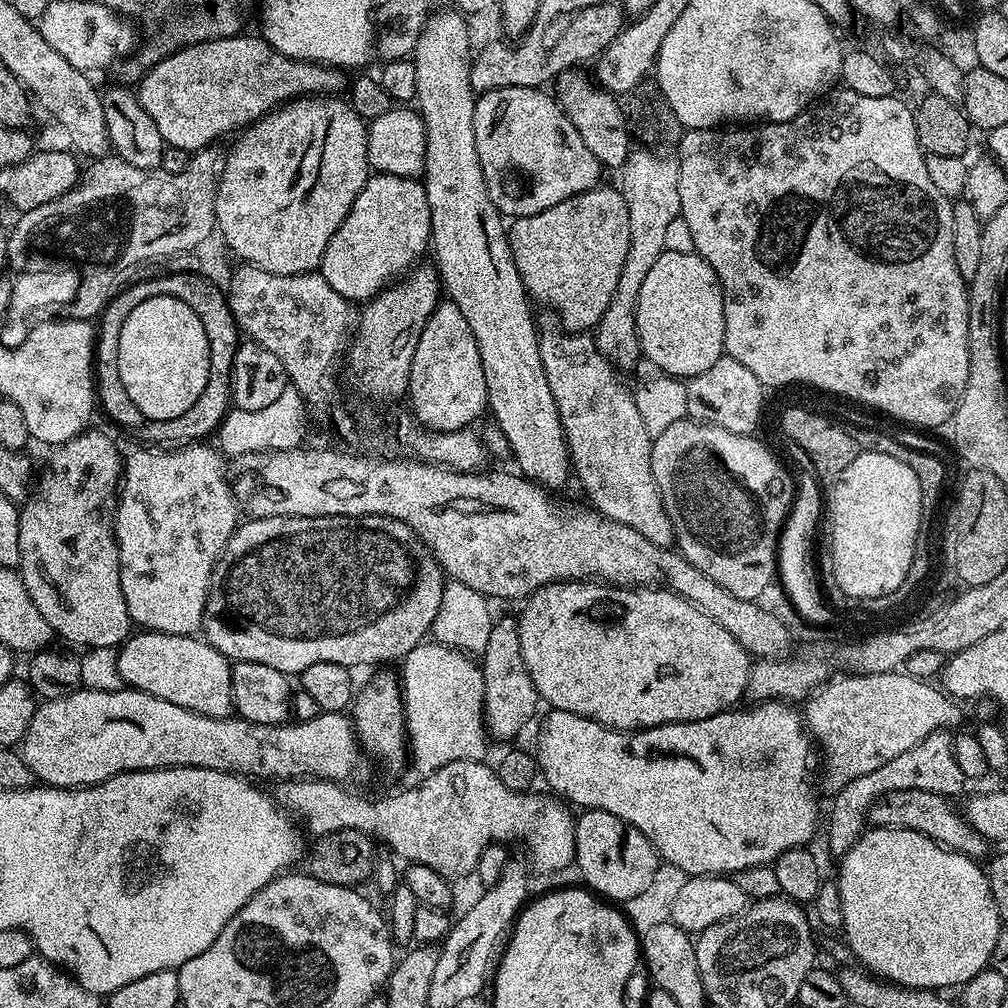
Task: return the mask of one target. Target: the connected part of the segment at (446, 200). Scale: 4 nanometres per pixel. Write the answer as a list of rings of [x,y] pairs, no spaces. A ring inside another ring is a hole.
[[[440,10],[429,16],[414,53],[414,63],[418,70],[418,94],[414,104],[424,119],[426,130],[426,162],[422,183],[426,190],[426,202],[430,202],[430,248],[433,253],[436,251],[434,267],[447,299],[456,304],[458,310],[462,310],[462,318],[466,318],[470,334],[474,334],[478,358],[482,358],[482,374],[486,374],[487,411],[490,416],[492,412],[496,419],[493,420],[495,427],[502,430],[508,443],[508,452],[520,467],[517,468],[519,475],[545,490],[553,490],[562,487],[568,476],[570,480],[568,443],[554,394],[550,394],[550,382],[546,382],[546,370],[542,370],[538,320],[532,317],[533,305],[508,245],[506,220],[494,202],[490,202],[482,166],[478,162],[478,150],[474,142],[474,106],[478,94],[471,86],[474,47],[472,36],[468,33],[468,24],[464,20],[467,20],[465,13],[455,10]]]

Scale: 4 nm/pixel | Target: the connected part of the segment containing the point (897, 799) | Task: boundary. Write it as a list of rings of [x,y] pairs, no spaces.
[[[898,790],[885,796],[883,800],[877,800],[868,812],[868,819],[878,828],[901,828],[926,834],[926,838],[938,842],[943,848],[949,848],[951,852],[961,852],[963,856],[987,857],[990,842],[982,834],[978,834],[978,830],[970,826],[963,811],[952,804],[955,803],[949,797],[939,796],[930,790]]]

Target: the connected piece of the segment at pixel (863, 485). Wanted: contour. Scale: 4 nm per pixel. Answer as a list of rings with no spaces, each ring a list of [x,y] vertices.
[[[861,451],[858,458],[854,458],[854,462],[850,462],[850,466],[846,466],[846,470],[842,470],[842,474],[835,477],[831,481],[832,493],[827,493],[826,496],[826,516],[827,519],[832,519],[830,531],[832,534],[832,551],[834,564],[834,578],[836,583],[841,588],[843,595],[850,598],[853,596],[853,601],[859,602],[866,598],[881,598],[887,588],[896,588],[896,584],[904,577],[904,567],[906,566],[906,558],[911,555],[912,535],[915,532],[917,523],[917,515],[926,506],[921,504],[921,498],[925,497],[920,489],[920,483],[912,480],[911,474],[906,474],[906,470],[898,462],[898,458],[890,458],[890,454],[878,454],[877,452]]]

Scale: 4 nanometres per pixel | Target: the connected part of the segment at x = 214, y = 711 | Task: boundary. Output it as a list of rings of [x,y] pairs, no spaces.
[[[140,630],[119,645],[116,657],[118,674],[127,687],[210,718],[224,720],[233,715],[232,664],[203,638]]]

